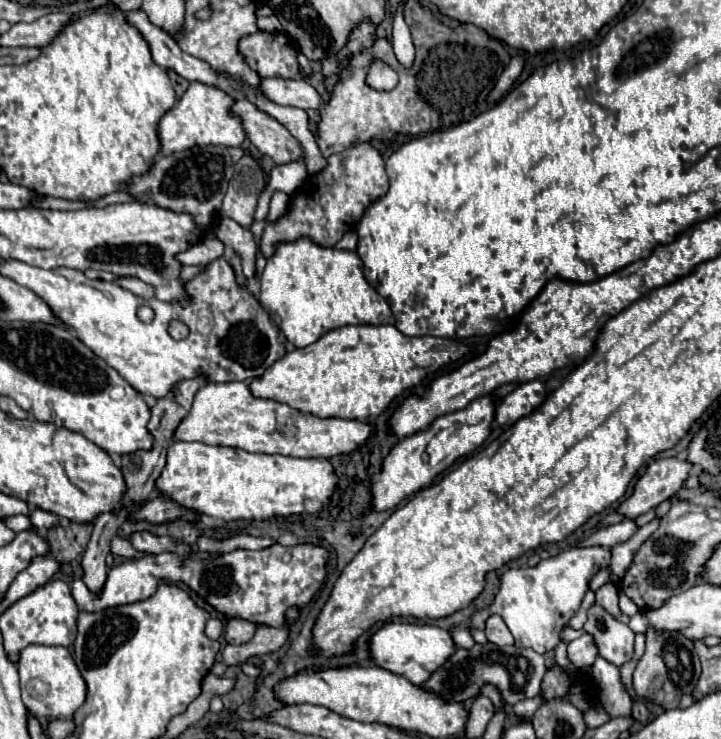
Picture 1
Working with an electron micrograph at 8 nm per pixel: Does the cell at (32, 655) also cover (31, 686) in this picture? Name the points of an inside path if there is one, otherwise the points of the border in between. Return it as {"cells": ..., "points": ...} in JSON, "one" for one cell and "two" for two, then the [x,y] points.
{"cells":"one","points":[[23,667],[27,686]]}

